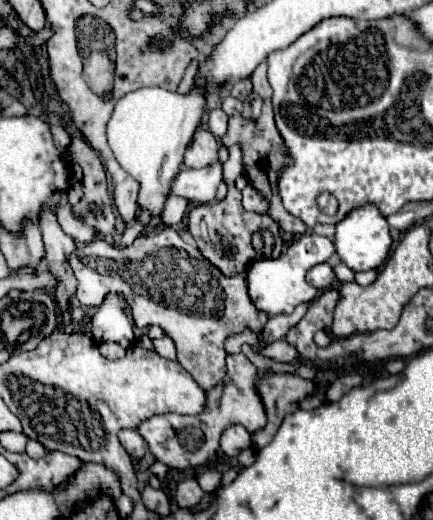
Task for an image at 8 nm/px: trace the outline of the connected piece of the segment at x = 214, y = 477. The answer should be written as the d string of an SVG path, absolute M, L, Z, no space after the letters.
M205 470L197 476L197 482L205 492L213 492L221 482L221 474L217 470Z

